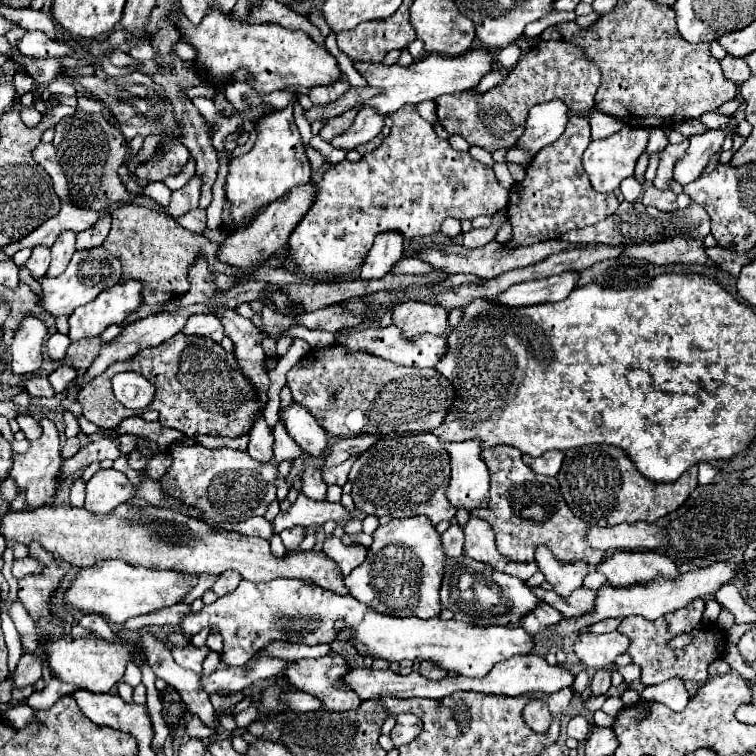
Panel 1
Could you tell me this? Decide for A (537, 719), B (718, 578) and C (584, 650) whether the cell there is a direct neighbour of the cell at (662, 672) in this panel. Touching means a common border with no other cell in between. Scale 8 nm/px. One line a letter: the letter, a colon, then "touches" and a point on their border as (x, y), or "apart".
A: apart
B: touches (661, 616)
C: touches (626, 636)

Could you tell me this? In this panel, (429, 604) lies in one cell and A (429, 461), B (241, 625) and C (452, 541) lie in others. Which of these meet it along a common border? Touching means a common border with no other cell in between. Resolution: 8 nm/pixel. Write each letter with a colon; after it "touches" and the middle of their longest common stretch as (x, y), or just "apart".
A: touches (415, 516)
B: touches (389, 614)
C: touches (442, 546)

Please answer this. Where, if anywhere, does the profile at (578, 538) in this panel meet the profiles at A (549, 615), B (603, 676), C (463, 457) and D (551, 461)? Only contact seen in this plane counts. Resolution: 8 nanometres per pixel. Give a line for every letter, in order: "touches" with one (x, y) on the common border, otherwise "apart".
A: apart
B: apart
C: touches (489, 484)
D: touches (533, 470)

